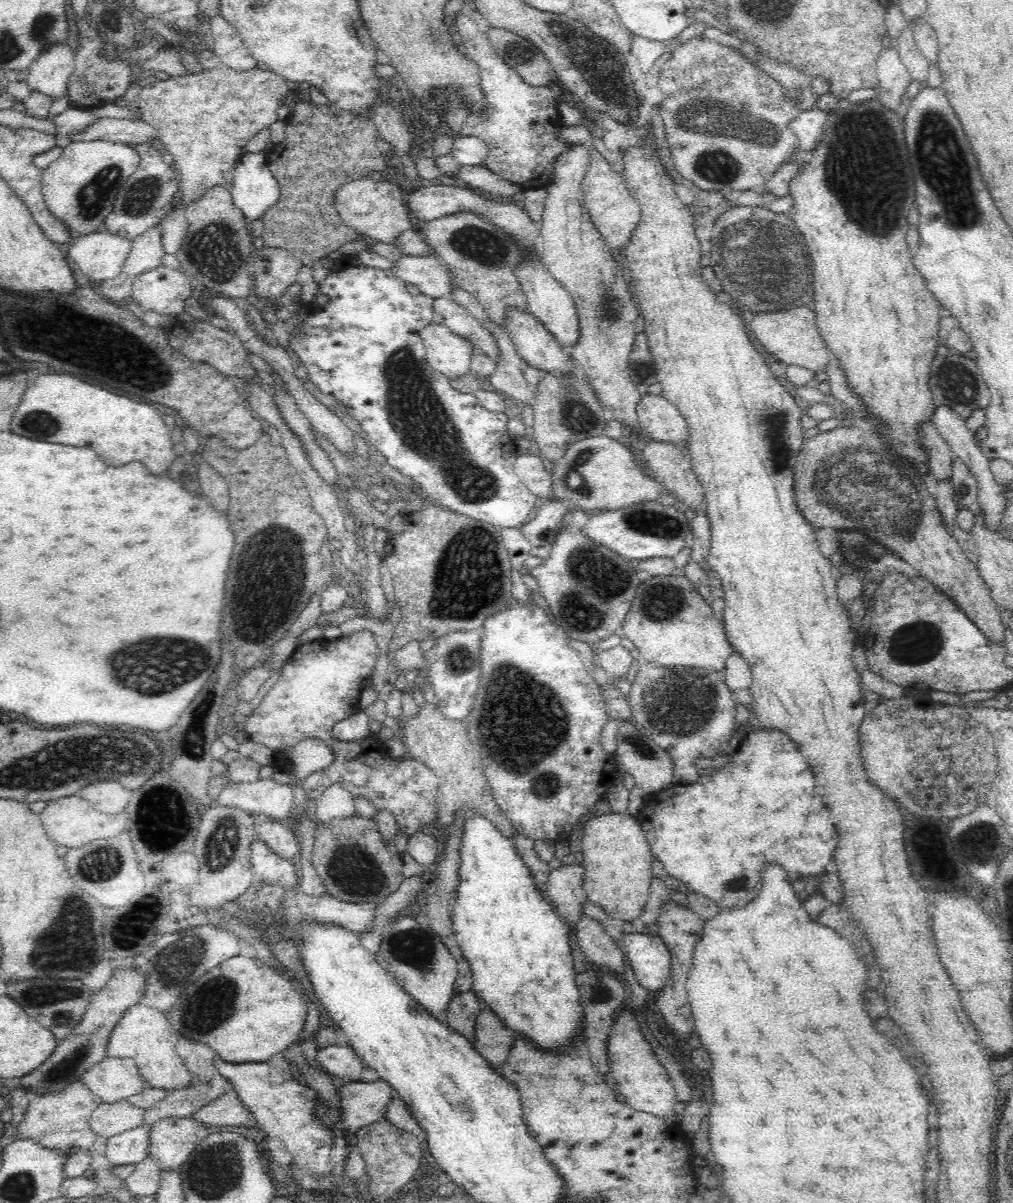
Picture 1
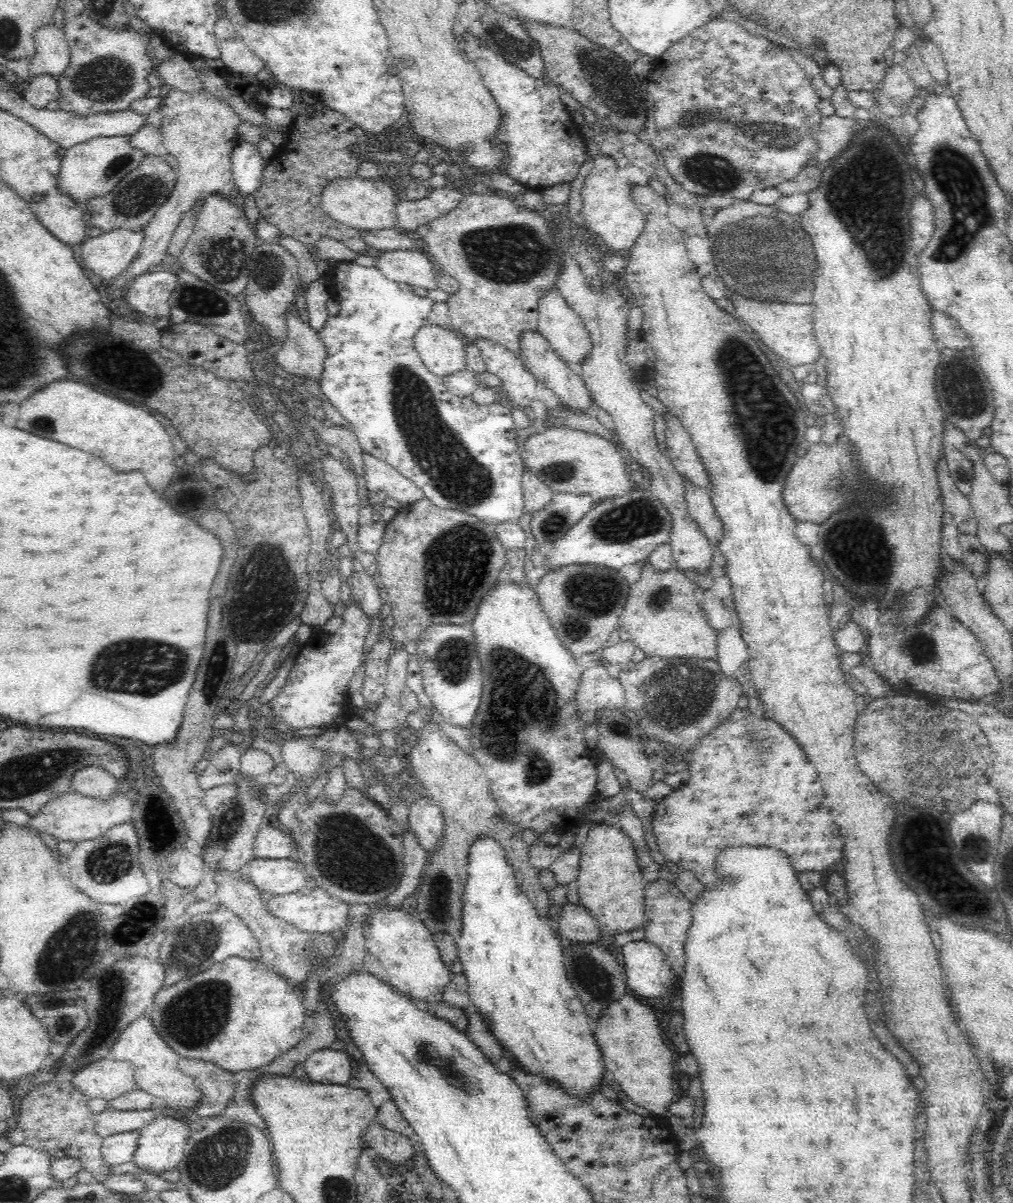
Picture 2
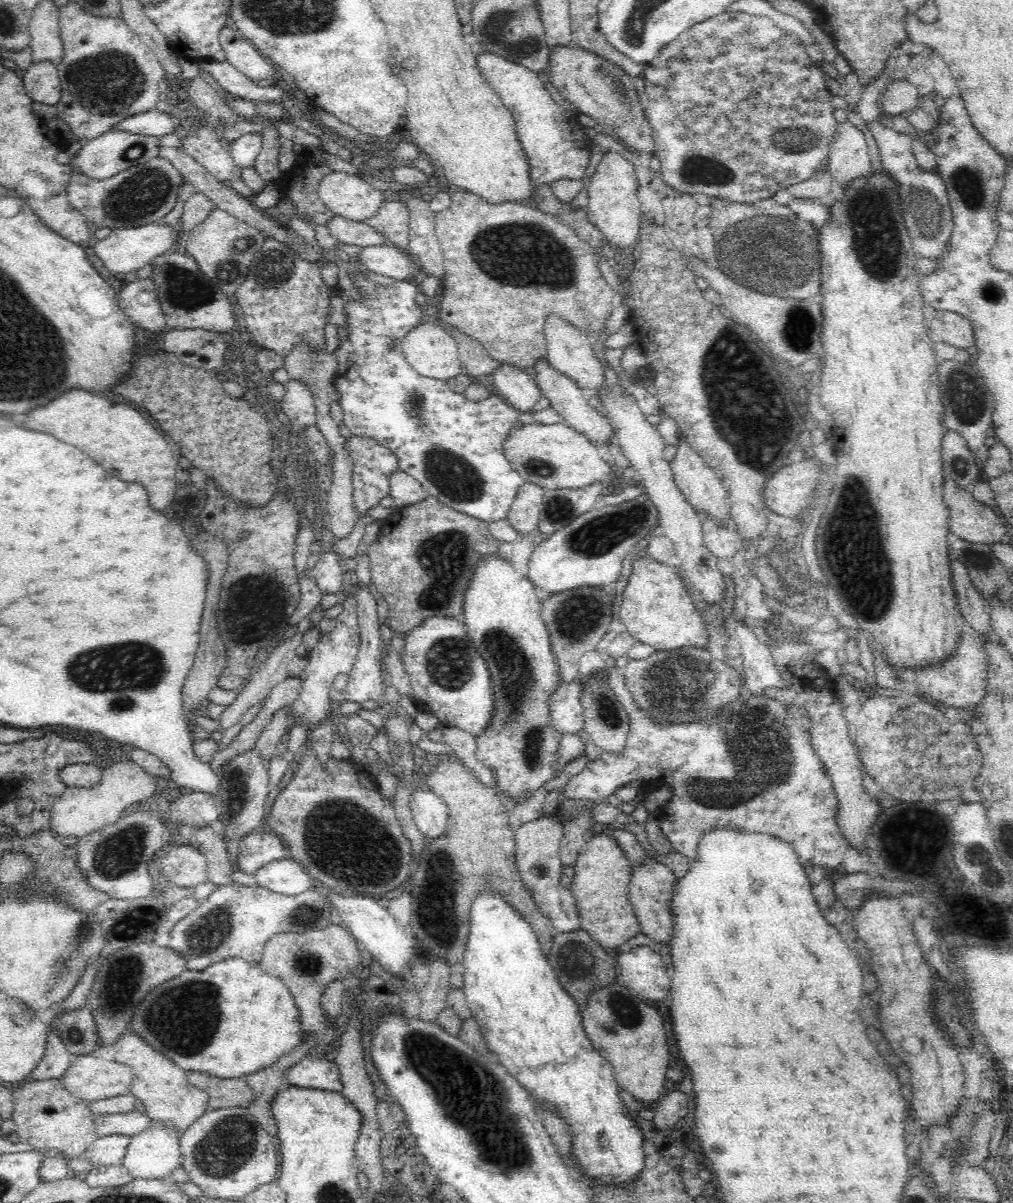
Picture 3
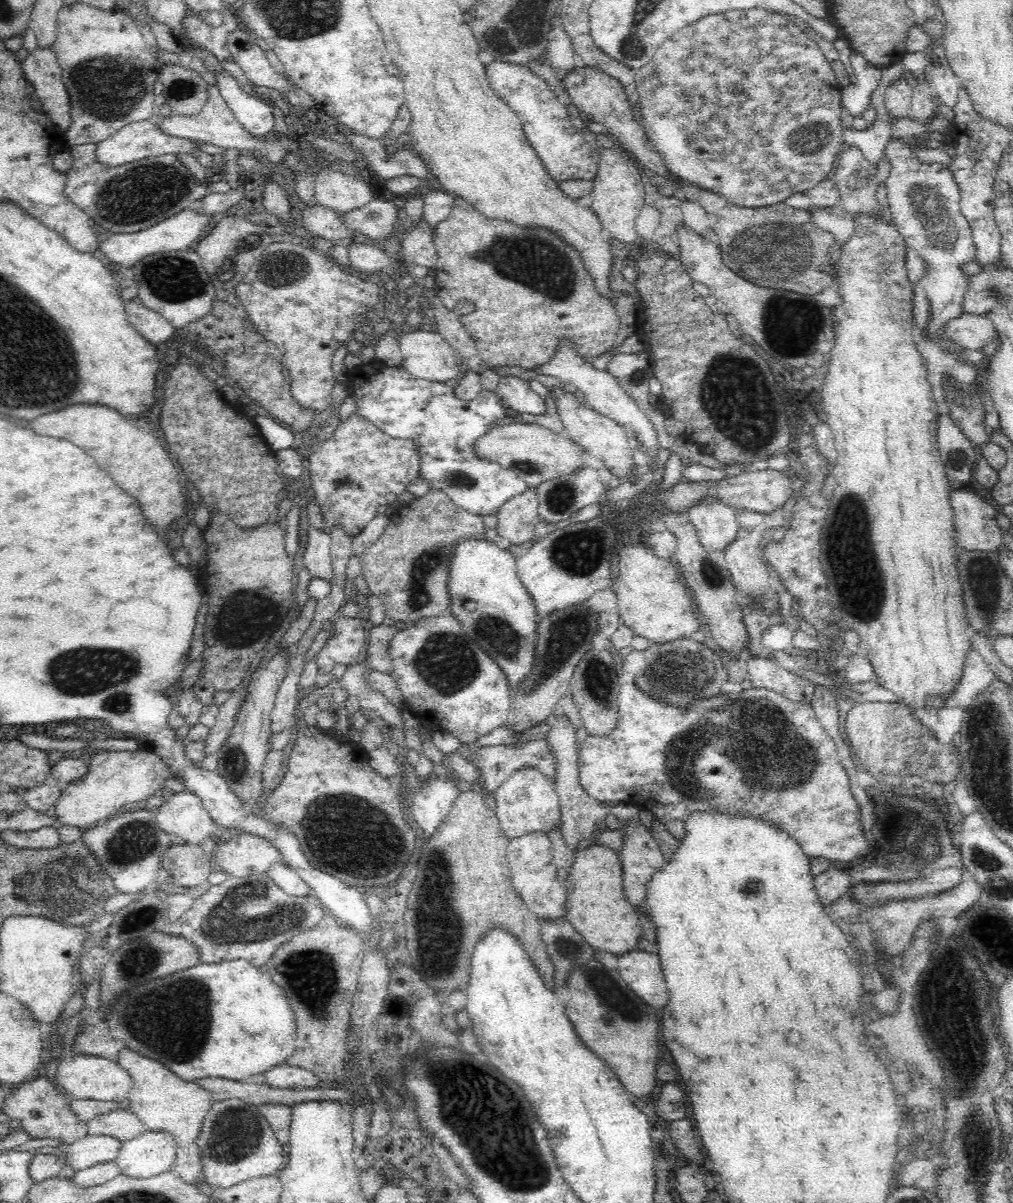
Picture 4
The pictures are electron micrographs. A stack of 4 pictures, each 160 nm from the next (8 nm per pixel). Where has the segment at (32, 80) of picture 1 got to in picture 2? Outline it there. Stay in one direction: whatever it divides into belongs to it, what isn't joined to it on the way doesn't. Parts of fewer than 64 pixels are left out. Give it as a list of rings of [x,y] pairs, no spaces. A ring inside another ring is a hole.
[[[55,25],[42,26],[33,34],[36,52],[31,58],[28,75],[50,75],[57,80],[68,68],[71,48],[65,32]]]

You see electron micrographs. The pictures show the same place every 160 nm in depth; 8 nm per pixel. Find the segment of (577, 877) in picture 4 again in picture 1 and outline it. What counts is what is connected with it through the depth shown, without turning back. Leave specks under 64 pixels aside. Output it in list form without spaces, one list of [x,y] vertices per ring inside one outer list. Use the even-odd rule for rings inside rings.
[[[610,812],[591,818],[582,831],[583,887],[587,900],[602,906],[612,918],[635,922],[650,894],[654,861],[640,819],[631,812]]]

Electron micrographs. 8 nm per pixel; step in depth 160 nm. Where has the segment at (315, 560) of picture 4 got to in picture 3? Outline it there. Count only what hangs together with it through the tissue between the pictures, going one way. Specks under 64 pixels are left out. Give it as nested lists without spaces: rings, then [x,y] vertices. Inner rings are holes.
[[[334,549],[324,552],[318,559],[313,568],[313,575],[323,595],[344,594],[346,581],[343,578],[344,572],[341,567]]]

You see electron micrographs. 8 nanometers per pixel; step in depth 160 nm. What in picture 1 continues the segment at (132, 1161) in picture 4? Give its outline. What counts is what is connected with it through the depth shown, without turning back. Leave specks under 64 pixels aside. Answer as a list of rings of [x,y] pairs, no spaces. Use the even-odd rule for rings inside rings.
[[[191,1116],[165,1118],[151,1127],[149,1156],[159,1162],[163,1171],[178,1169],[187,1159],[187,1156],[194,1152],[194,1149],[202,1142],[202,1139],[205,1139],[208,1135],[207,1126]]]

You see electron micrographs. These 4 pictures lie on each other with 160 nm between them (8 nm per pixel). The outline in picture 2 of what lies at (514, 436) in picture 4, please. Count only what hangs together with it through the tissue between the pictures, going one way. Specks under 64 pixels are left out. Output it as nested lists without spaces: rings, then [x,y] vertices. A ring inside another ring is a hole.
[[[566,427],[530,435],[518,446],[523,466],[536,474],[554,493],[588,495],[596,503],[624,496],[634,490],[620,448],[615,440]]]

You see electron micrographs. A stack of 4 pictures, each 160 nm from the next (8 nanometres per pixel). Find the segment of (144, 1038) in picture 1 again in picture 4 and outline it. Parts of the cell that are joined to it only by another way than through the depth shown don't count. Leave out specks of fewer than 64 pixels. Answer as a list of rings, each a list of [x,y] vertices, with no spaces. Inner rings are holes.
[[[124,1045],[118,1050],[117,1063],[133,1080],[125,1107],[136,1114],[147,1130],[165,1130],[176,1139],[177,1153],[171,1166],[172,1173],[188,1184],[195,1185],[196,1182],[204,1181],[200,1149],[194,1140],[200,1132],[203,1118],[214,1103],[211,1093],[200,1088],[194,1081],[180,1078],[161,1062],[146,1058],[134,1050],[128,1050]]]

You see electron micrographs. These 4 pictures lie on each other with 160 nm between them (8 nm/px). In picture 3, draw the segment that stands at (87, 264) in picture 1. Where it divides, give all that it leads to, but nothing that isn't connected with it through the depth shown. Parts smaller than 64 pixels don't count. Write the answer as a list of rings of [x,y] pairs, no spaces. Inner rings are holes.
[[[158,221],[138,227],[118,228],[112,230],[112,233],[104,239],[94,240],[91,247],[101,261],[106,270],[111,274],[126,274],[132,270],[138,270],[146,266],[154,258],[165,255],[167,249],[175,244],[172,230],[163,222]]]

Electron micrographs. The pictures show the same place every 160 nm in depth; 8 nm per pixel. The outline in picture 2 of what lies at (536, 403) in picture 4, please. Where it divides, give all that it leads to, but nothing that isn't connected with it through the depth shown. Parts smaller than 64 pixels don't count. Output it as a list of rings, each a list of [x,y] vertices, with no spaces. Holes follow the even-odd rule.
[[[476,338],[468,343],[478,347],[487,372],[501,380],[502,398],[514,408],[530,406],[536,399],[538,381],[517,358],[517,353],[487,338]]]

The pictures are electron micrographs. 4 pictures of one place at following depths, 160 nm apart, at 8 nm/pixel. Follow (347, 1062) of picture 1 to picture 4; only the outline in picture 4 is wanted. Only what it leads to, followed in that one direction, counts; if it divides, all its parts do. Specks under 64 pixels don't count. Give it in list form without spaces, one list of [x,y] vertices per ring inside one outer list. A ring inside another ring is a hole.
[[[286,1064],[272,1067],[264,1073],[266,1083],[274,1088],[314,1088],[320,1086],[320,1076],[316,1076],[311,1070]]]

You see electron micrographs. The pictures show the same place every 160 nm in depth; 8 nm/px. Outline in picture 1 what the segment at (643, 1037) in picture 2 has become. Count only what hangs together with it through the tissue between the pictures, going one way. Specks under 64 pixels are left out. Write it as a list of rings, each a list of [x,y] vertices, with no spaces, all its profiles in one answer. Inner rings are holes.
[[[620,1009],[616,1013],[607,1040],[610,1065],[608,1079],[615,1086],[617,1093],[624,1096],[624,1104],[630,1105],[636,1111],[650,1113],[675,1123],[674,1104],[677,1100],[672,1081],[666,1069],[654,1057],[652,1047],[644,1039],[636,1020],[630,1011]]]

